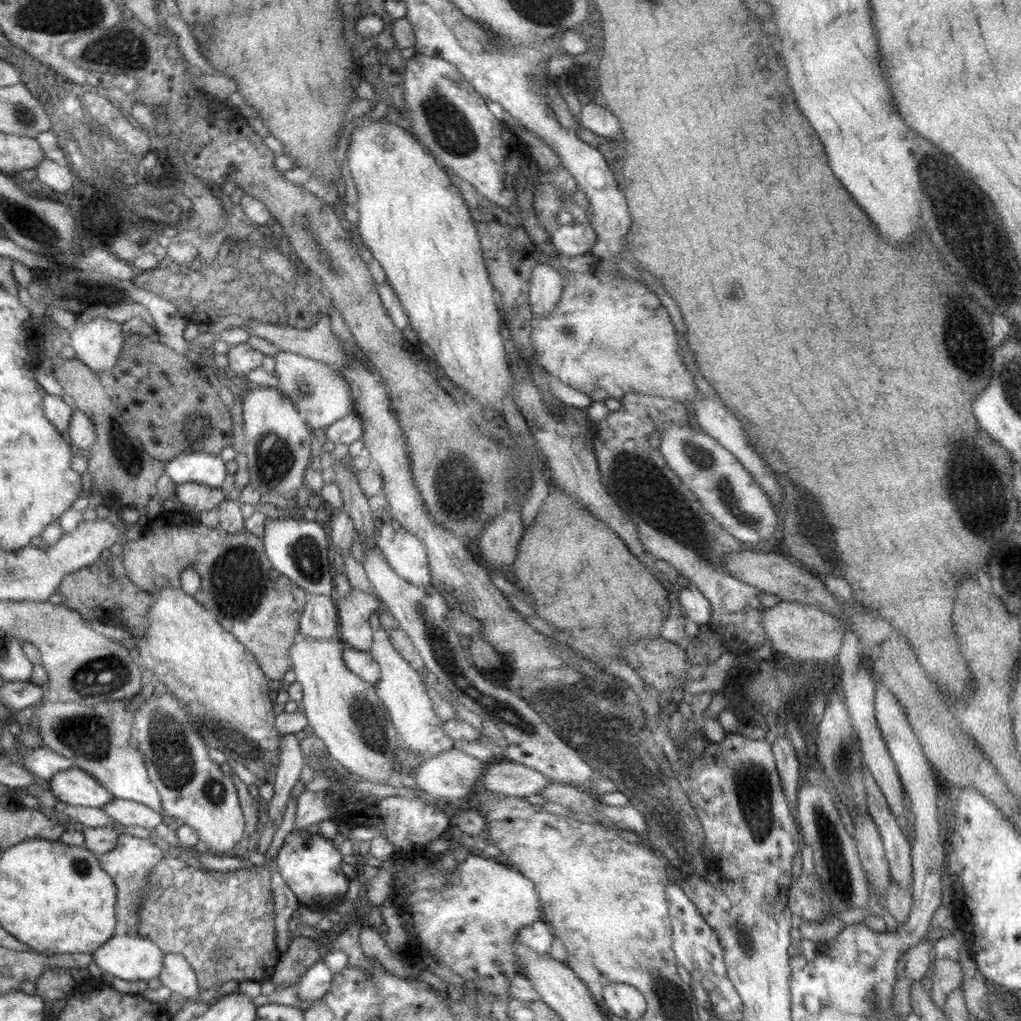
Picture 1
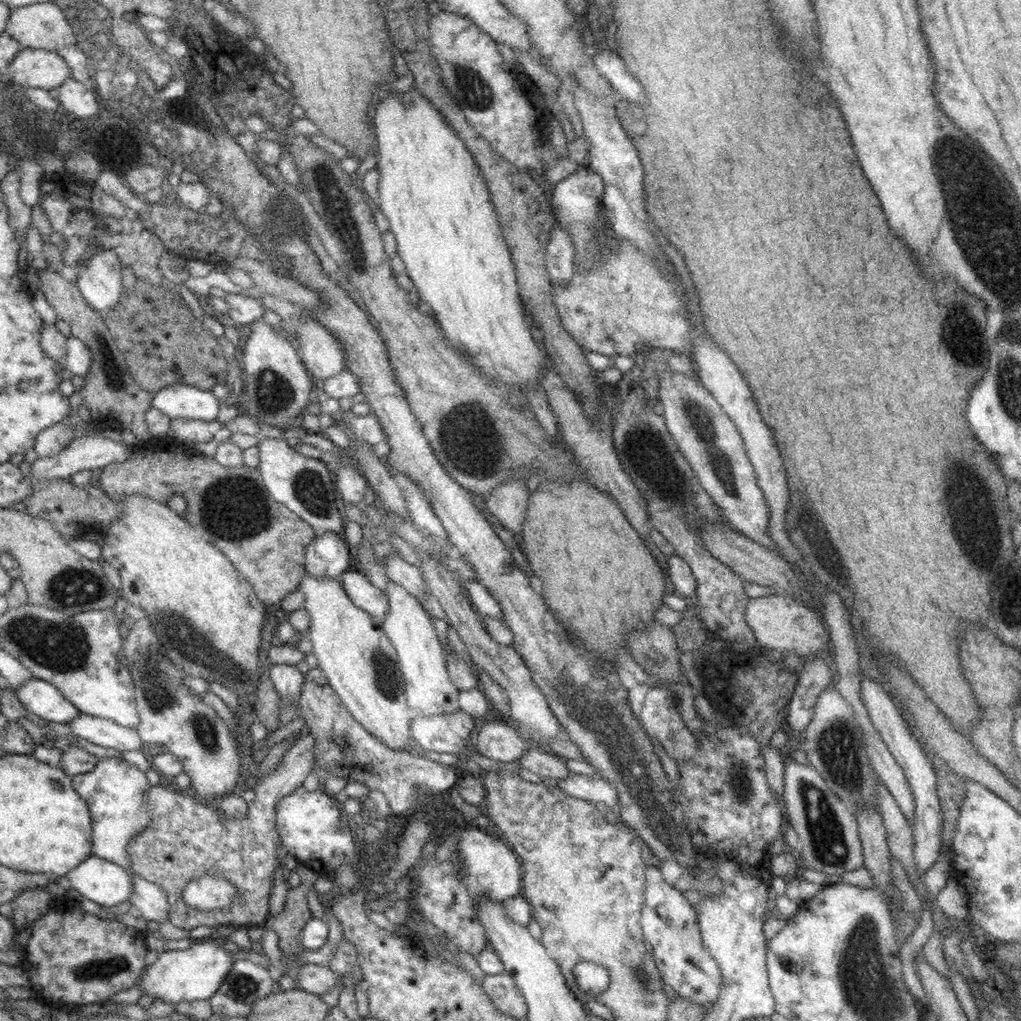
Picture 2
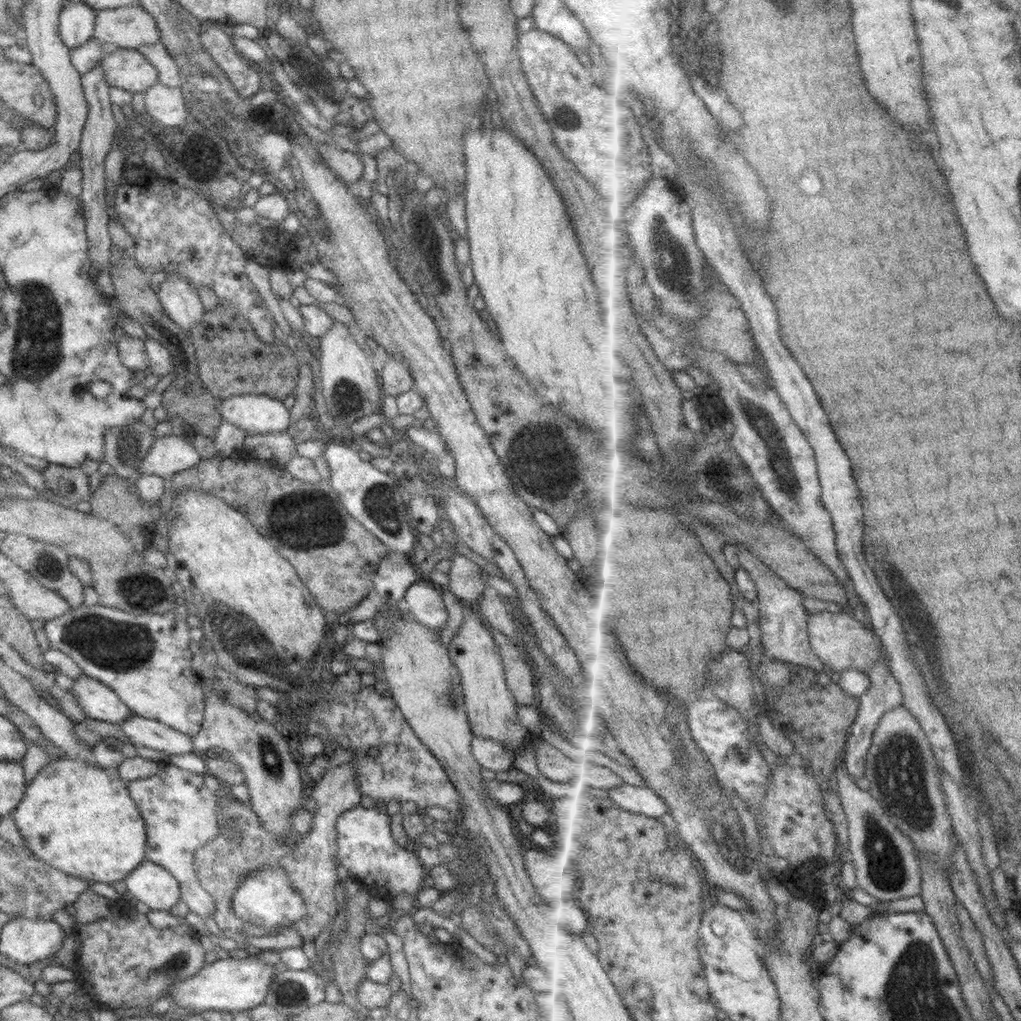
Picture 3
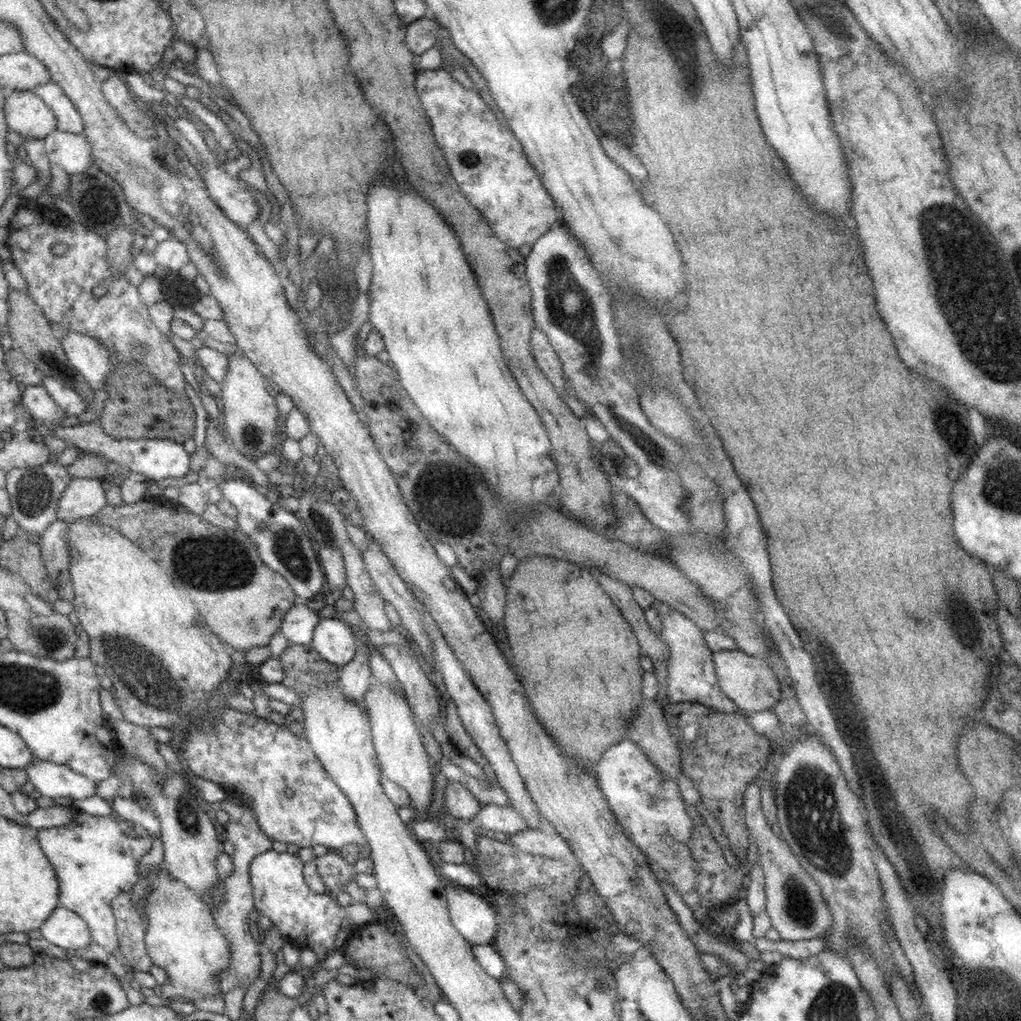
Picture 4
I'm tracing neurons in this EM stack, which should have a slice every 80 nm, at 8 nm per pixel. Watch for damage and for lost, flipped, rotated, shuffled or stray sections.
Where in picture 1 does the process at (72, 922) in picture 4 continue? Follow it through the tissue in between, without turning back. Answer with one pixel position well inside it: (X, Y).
(129, 958)

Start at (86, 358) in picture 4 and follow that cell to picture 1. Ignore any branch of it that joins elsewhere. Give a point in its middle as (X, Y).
(97, 344)

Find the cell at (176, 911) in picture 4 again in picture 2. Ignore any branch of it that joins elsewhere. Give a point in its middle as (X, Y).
(208, 894)

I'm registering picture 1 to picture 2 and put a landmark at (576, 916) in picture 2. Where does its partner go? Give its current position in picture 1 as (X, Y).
(605, 938)

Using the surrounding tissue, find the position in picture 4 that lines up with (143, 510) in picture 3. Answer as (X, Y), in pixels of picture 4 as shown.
(50, 556)

